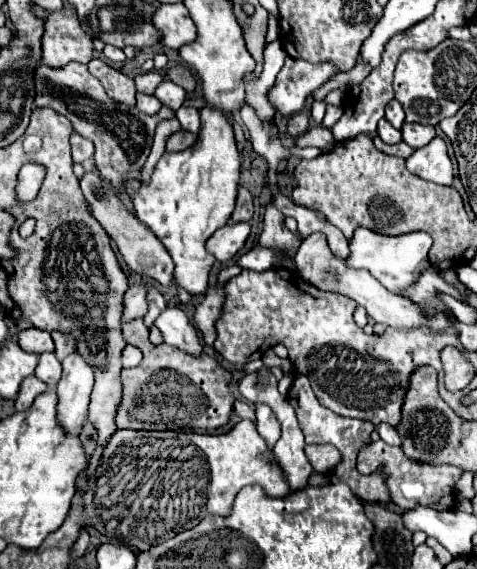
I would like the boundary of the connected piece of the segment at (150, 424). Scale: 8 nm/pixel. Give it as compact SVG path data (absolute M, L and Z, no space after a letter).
M142 318L130 320L122 324L122 332L128 344L134 344L142 350L144 360L138 368L122 370L124 396L120 410L116 414L118 428L130 430L216 430L230 422L230 414L234 408L234 394L228 384L232 380L232 372L218 364L212 356L190 356L180 348L160 344L154 346L148 340L148 328Z

